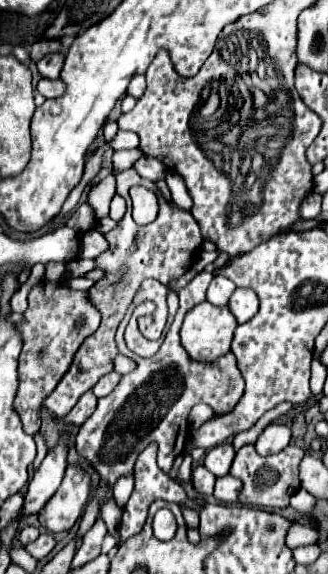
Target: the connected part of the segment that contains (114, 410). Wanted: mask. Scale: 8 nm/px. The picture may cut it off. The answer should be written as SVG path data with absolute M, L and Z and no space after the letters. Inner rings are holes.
M200 272L198 276L194 276L194 280L188 286L180 288L180 292L178 292L180 308L176 312L172 326L168 328L168 332L164 336L162 348L152 358L140 358L126 348L124 328L130 320L130 314L144 300L154 302L156 310L166 310L166 286L164 284L160 284L158 280L142 282L124 320L118 326L118 332L116 332L118 350L120 350L120 354L124 354L136 362L136 370L122 376L118 386L108 396L98 400L96 412L80 426L80 432L76 436L78 454L92 462L92 466L98 470L98 474L110 482L110 488L114 486L114 482L120 476L132 474L138 454L152 442L158 446L158 466L164 472L170 472L174 458L178 454L182 454L186 448L188 434L190 434L188 414L190 414L192 406L204 402L204 404L212 406L216 414L228 414L238 404L238 398L242 398L245 382L232 352L224 354L222 358L218 358L214 362L198 362L198 360L192 360L180 344L178 332L180 332L184 314L190 308L194 308L196 304L206 300L206 290L208 290L210 280L212 280L210 272Z

